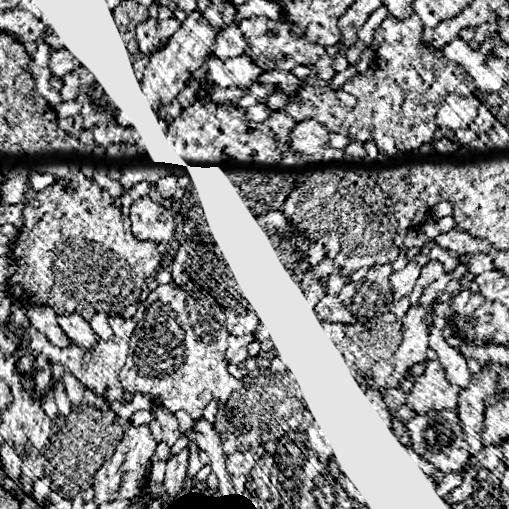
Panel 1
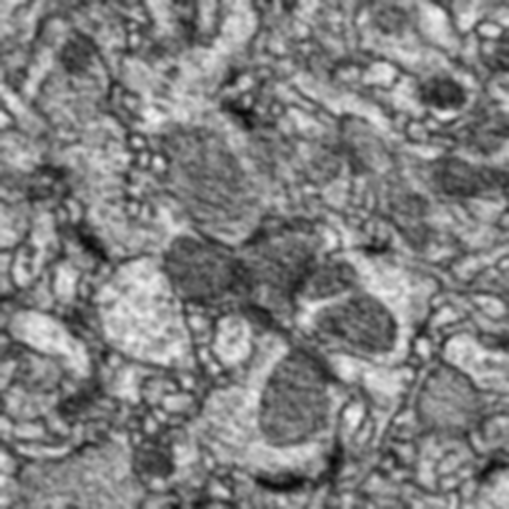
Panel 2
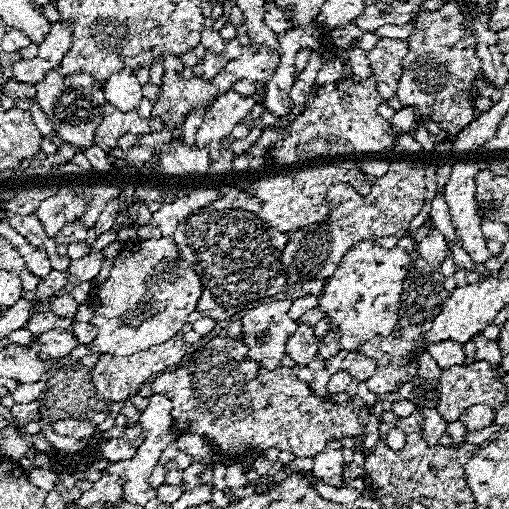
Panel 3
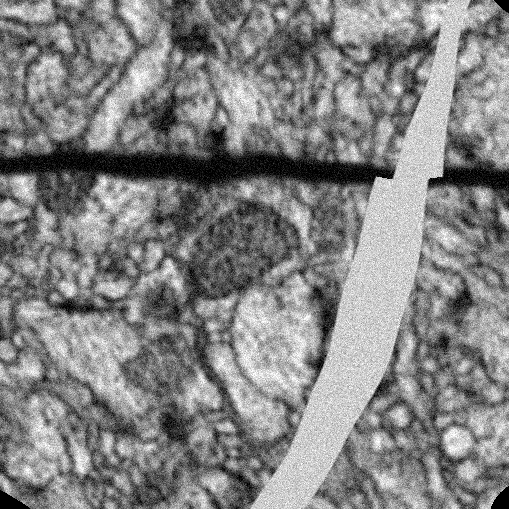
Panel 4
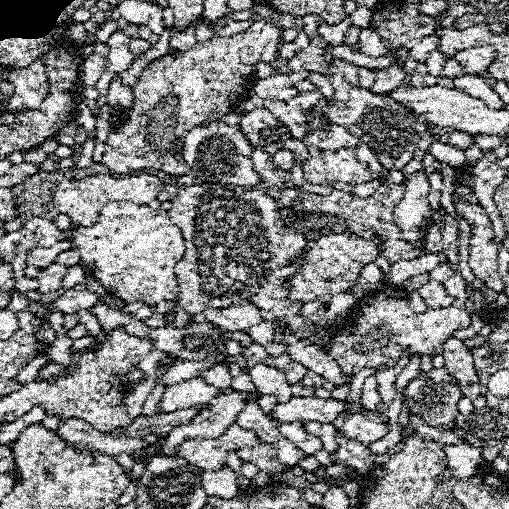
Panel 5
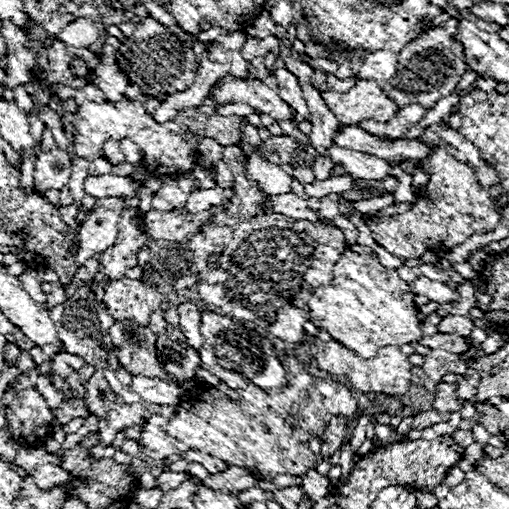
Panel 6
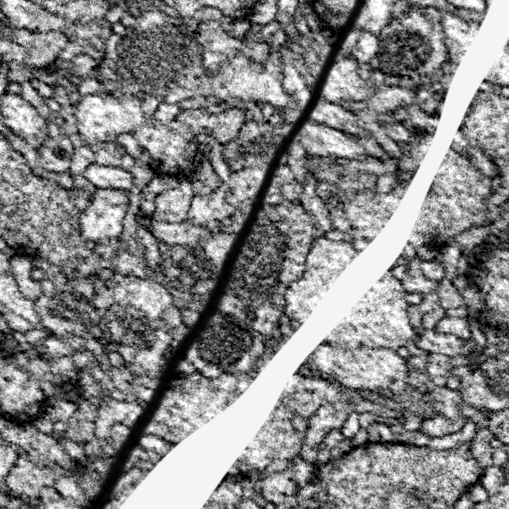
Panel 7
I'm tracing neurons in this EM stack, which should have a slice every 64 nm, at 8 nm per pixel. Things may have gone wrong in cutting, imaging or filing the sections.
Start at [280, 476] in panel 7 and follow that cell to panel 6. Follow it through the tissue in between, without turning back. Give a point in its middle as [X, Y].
[288, 499]

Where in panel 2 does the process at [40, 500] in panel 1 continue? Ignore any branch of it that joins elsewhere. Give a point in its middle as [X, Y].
[477, 442]

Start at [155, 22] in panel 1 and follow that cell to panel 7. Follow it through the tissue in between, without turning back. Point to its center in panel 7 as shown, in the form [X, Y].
[58, 346]

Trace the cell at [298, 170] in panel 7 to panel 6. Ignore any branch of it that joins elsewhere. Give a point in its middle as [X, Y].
[322, 171]

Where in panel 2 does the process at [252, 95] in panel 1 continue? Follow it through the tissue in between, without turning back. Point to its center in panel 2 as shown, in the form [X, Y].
[85, 258]

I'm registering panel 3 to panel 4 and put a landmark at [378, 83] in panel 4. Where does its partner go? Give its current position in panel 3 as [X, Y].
[244, 35]

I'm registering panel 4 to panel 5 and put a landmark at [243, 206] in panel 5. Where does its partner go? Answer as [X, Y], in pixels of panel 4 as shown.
[196, 258]

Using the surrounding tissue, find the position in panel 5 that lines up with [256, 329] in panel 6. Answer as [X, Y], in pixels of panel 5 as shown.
[208, 183]

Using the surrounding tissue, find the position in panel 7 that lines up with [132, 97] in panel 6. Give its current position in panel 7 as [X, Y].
[135, 93]

